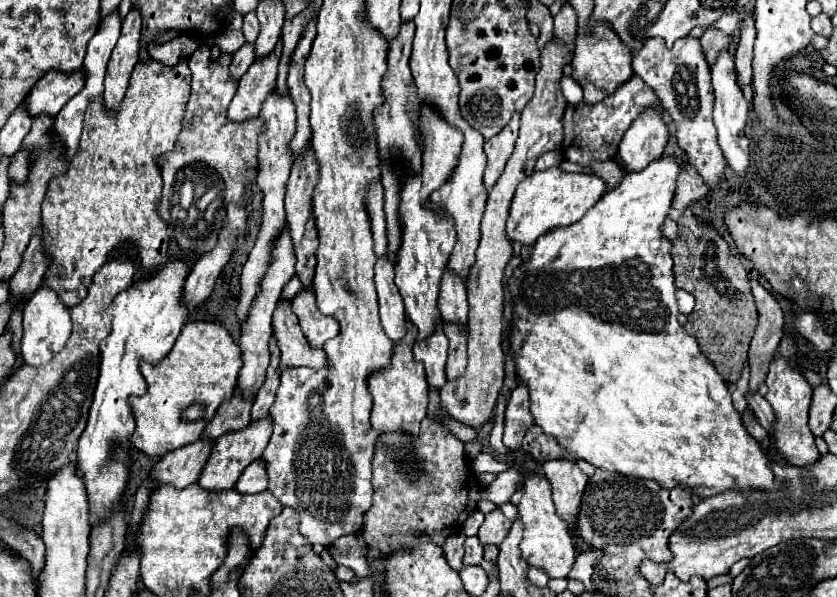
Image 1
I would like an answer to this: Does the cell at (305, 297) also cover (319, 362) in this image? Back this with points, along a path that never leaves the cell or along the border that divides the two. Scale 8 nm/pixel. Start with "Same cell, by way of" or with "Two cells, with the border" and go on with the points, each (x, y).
Two cells, with the border (291, 298), (293, 312), (297, 315), (301, 330), (309, 346), (323, 349)

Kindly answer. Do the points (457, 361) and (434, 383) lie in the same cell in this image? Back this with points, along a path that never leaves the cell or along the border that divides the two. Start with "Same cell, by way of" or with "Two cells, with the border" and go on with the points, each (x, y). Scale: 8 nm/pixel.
Two cells, with the border (442, 327), (445, 336), (448, 338), (448, 358), (445, 366), (445, 372), (448, 381)

